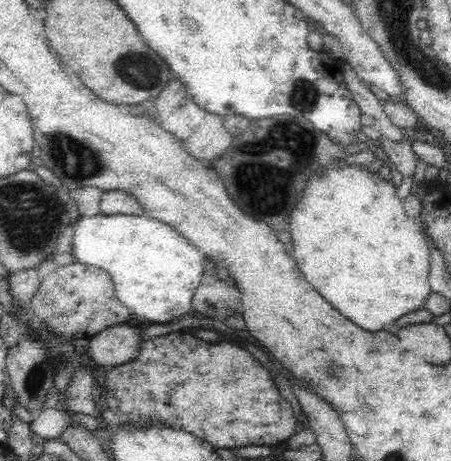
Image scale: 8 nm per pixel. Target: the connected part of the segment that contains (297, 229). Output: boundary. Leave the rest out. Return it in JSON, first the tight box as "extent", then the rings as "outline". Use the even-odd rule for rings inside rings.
{"extent":[289,161,432,331],"outline":[[[338,161],[335,162],[327,167],[327,171],[325,171],[323,175],[311,176],[310,181],[307,182],[302,198],[297,202],[295,209],[290,213],[289,232],[292,241],[289,245],[289,250],[307,282],[325,297],[327,303],[335,305],[335,309],[337,309],[341,315],[345,315],[345,317],[351,319],[353,323],[361,325],[361,329],[365,329],[365,331],[381,331],[381,329],[392,330],[394,323],[400,317],[411,312],[425,309],[425,301],[427,301],[429,294],[432,292],[428,282],[429,249],[421,234],[418,220],[412,221],[409,219],[403,202],[399,200],[396,194],[397,188],[391,181],[383,180],[379,173],[368,173],[363,166],[340,167],[339,165]]]}

